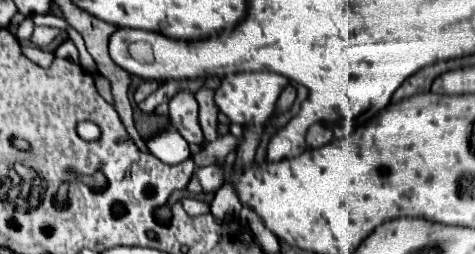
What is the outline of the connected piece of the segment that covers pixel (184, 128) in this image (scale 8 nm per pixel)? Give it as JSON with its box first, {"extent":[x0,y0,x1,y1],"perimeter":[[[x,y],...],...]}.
{"extent":[170,90,204,144],"perimeter":[[[180,90],[174,94],[170,100],[170,120],[190,144],[204,142],[202,130],[198,126],[198,102],[194,92]]]}

